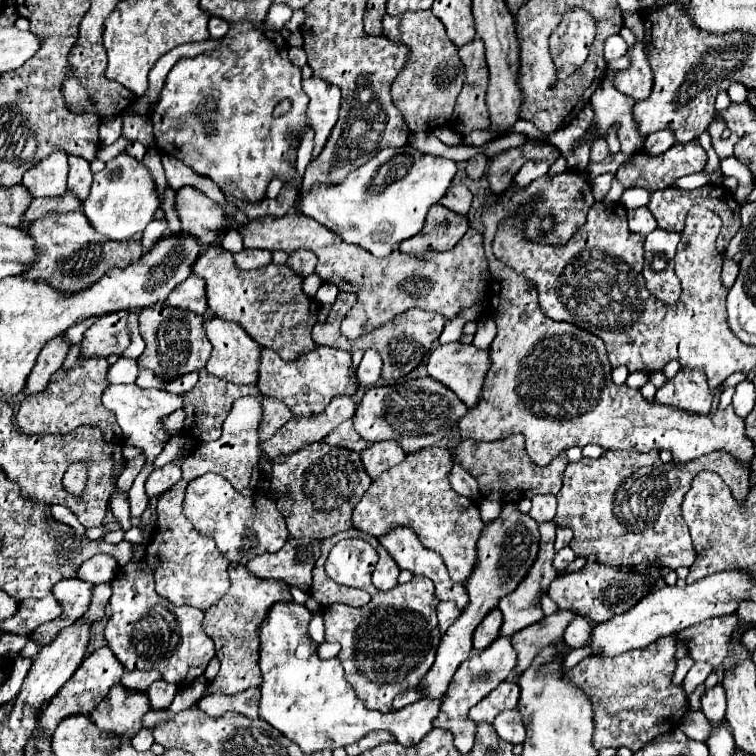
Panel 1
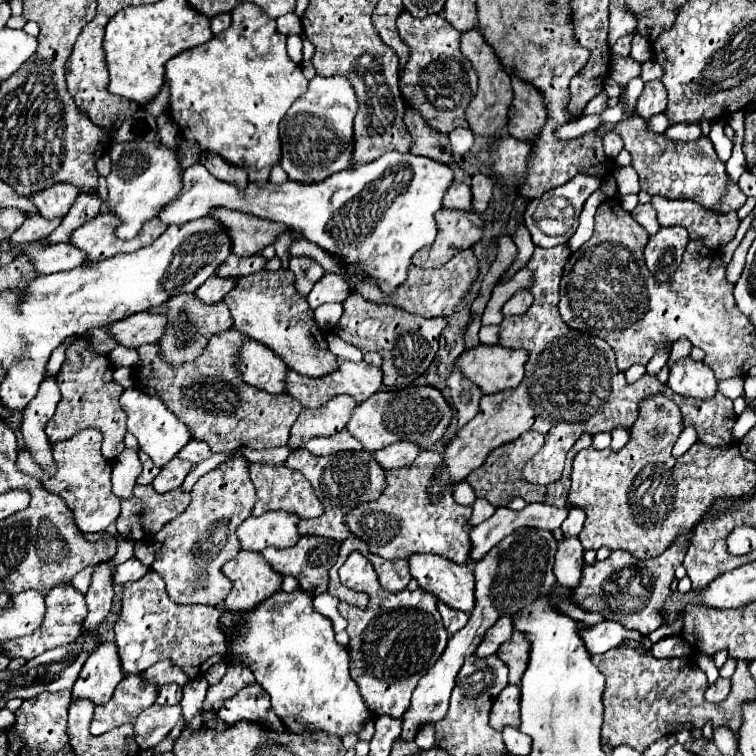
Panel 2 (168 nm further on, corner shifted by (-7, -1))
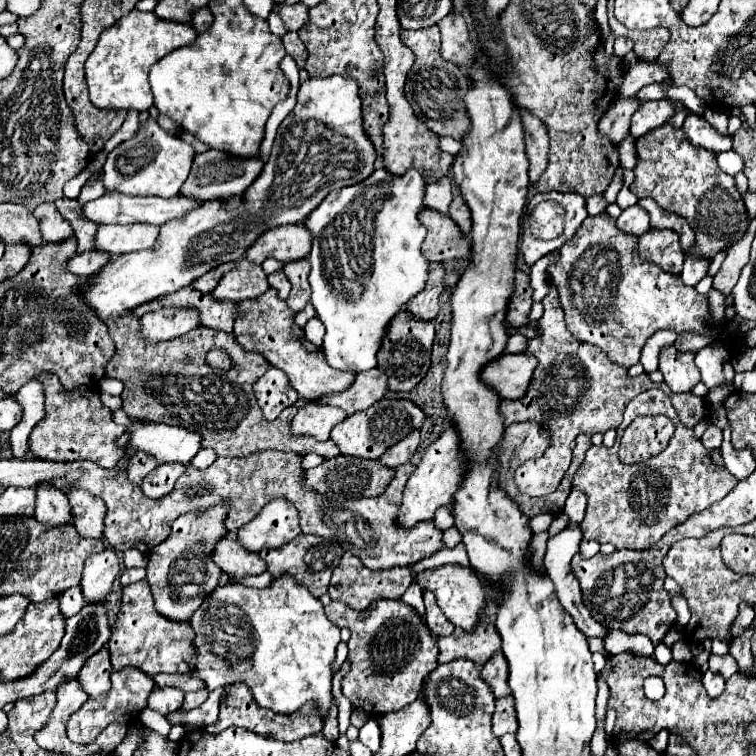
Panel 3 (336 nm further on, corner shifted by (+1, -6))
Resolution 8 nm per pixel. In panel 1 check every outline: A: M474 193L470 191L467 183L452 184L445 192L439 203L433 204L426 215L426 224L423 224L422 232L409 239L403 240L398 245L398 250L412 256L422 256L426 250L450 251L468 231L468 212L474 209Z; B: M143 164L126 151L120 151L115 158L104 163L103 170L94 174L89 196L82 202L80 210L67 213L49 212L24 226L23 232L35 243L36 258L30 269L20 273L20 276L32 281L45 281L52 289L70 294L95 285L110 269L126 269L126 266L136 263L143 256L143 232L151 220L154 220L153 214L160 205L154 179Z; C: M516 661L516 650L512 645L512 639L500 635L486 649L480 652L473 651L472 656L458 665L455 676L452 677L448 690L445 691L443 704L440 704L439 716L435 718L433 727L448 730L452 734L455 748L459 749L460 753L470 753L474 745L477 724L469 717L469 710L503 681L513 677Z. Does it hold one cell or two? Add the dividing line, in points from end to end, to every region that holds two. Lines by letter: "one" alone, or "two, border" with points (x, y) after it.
A: two, border (439, 203), (453, 211), (466, 216)
B: two, border (81, 209), (91, 226), (105, 238), (122, 240), (138, 233), (142, 234)
C: one

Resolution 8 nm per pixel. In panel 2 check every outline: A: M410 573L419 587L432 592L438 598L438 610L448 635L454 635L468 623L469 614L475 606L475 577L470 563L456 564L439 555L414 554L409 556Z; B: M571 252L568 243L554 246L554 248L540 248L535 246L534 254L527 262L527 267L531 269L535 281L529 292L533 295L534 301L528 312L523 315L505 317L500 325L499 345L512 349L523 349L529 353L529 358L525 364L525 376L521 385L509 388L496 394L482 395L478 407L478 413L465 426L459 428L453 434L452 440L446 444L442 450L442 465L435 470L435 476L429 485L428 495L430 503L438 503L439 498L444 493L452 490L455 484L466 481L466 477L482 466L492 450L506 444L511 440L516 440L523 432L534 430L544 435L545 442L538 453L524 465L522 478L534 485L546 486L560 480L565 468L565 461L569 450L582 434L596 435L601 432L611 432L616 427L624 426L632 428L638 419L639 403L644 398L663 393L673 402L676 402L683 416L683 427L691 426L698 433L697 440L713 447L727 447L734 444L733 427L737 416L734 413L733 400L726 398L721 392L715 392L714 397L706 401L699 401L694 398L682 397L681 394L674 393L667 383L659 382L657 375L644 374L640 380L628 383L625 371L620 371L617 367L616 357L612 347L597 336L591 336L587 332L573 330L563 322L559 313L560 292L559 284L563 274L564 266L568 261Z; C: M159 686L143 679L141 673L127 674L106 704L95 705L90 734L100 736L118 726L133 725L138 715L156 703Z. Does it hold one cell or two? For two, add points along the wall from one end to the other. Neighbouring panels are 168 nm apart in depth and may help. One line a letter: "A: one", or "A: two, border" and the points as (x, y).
A: two, border (439, 601), (443, 601), (468, 614)
B: one
C: one

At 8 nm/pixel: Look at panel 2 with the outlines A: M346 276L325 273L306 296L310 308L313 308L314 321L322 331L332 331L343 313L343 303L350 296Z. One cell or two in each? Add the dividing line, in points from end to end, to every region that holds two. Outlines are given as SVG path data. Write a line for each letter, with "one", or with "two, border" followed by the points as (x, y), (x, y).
A: two, border (342, 303), (327, 302), (313, 309)

